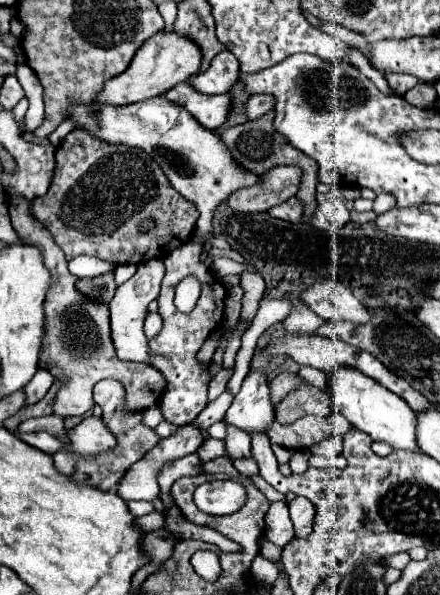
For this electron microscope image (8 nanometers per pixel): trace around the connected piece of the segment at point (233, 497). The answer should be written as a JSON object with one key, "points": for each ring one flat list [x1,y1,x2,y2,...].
{"points":[[211,480,195,490,195,504,199,510,223,516,233,514,245,504,245,488,233,480]]}

